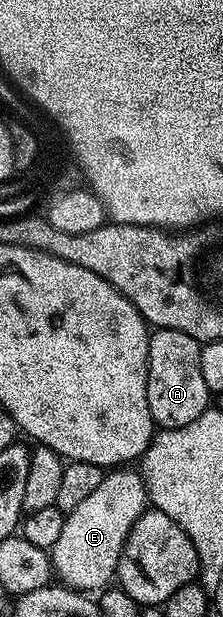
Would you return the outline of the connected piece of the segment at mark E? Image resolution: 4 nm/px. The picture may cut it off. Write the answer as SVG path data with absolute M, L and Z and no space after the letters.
M112 469L107 472L102 481L102 485L98 485L98 489L94 489L94 493L90 493L90 497L85 497L84 500L78 505L78 509L67 512L64 517L64 524L62 525L62 534L58 536L58 541L54 541L54 545L50 548L50 556L52 569L55 578L59 580L65 587L71 587L73 591L82 591L85 593L99 593L109 586L116 578L116 566L120 560L120 554L124 548L124 542L128 540L128 534L130 529L134 525L134 521L138 521L138 517L149 506L150 500L148 497L148 491L144 487L144 476L139 470L136 469Z

